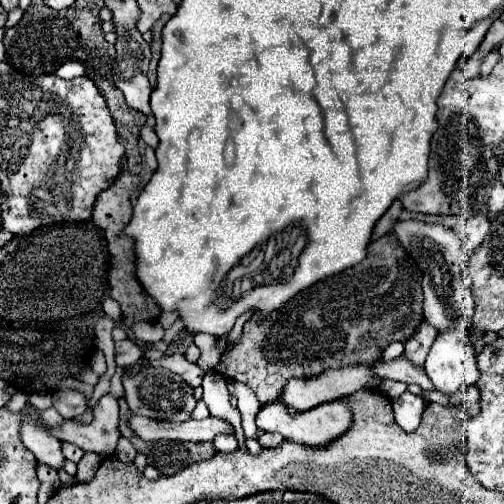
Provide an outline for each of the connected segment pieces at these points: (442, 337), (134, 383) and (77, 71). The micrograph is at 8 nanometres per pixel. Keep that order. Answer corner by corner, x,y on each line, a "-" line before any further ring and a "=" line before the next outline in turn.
459,315
449,331
439,331
435,343
431,345
427,359
425,359
425,371
429,379
433,381
435,389
443,391
445,395
457,393
463,385
475,383
479,379
479,369
475,365
475,351
469,341
469,329
471,329
471,319
465,315
=
147,367
135,377
123,377
125,399
133,415
143,415
151,419
169,419
169,421
187,421
195,407
193,389
183,381
181,375
165,367
=
67,61
61,65
54,74
62,79
71,80
86,75
86,68
83,63
79,63
79,61

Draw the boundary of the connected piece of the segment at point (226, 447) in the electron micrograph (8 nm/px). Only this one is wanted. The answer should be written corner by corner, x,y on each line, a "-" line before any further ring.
221,433
213,439
213,447
217,451
233,451
233,449
237,449
237,439
229,433

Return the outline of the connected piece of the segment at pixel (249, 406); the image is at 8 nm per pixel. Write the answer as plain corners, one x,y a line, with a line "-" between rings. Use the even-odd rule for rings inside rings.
227,381
227,389
239,401
237,409
241,413
241,427
245,431
245,437
255,439
259,435
257,425
255,425
255,417
259,413
259,403
257,403
255,393
249,387
245,387
243,383
237,383
237,381

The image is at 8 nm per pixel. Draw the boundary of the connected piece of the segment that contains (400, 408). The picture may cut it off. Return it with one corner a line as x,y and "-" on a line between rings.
405,391
397,399
391,399
391,405
393,405
395,421
403,431
411,433
419,427
421,415
423,415
423,409
425,409
425,399
423,397

